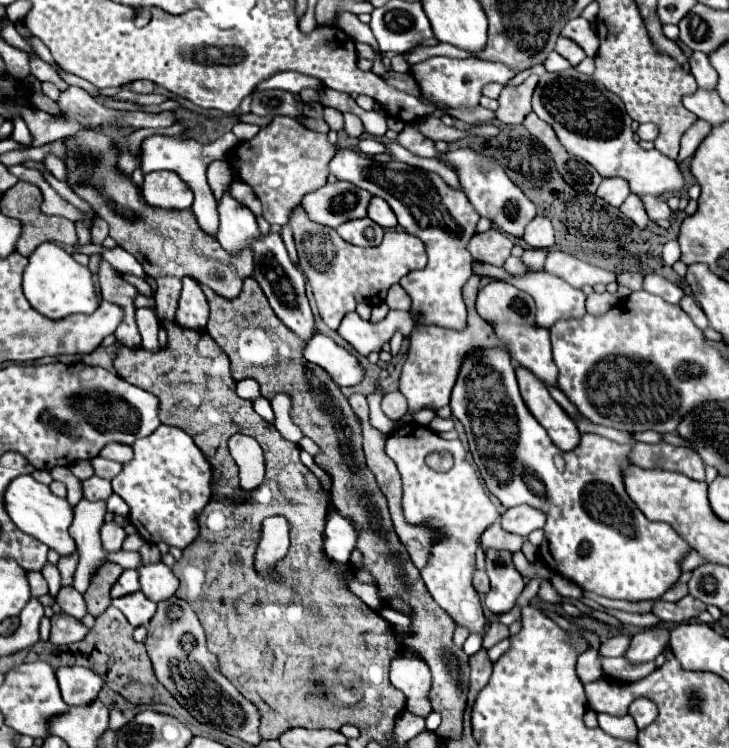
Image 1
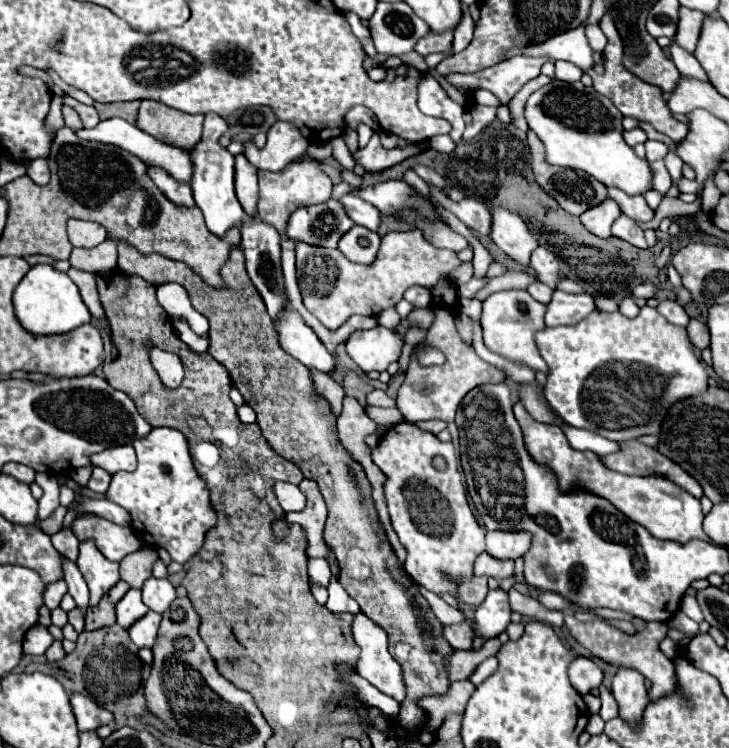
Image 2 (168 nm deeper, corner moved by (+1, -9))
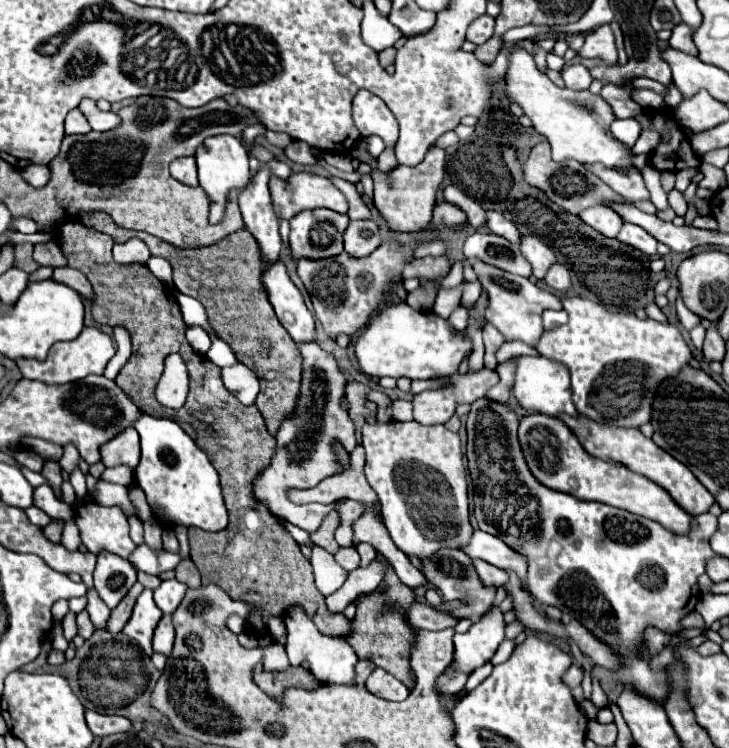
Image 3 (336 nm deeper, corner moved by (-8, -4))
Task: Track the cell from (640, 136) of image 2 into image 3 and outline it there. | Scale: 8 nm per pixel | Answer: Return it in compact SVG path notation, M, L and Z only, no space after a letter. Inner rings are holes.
M629 118L629 120L615 120L611 124L611 134L623 142L625 146L633 146L641 134L641 126L635 118Z

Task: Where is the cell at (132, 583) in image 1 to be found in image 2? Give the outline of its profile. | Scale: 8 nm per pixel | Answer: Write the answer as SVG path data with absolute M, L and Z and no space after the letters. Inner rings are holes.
M130 589L122 601L116 607L118 615L118 625L124 629L130 629L138 619L142 619L148 613L148 607L142 603L142 593L140 589Z

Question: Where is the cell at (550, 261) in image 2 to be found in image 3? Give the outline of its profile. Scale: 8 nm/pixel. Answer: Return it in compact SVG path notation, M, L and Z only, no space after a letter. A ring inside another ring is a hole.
M555 262L555 266L551 266L551 270L547 270L545 282L547 282L551 288L559 290L559 292L567 292L567 290L571 288L569 274L571 274L571 272L569 272L569 268L567 268L567 266L563 266L563 264Z

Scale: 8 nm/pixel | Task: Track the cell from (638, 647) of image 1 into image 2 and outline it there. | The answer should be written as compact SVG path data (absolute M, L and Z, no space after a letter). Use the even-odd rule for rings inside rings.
M618 669L612 679L612 695L618 701L618 717L630 727L638 727L644 717L644 709L650 703L644 677L638 671Z

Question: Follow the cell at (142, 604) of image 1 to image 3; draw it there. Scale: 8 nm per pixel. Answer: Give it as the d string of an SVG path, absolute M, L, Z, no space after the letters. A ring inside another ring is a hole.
M163 614L163 618L159 620L159 626L155 626L153 650L169 656L171 648L173 648L173 640L175 640L175 630L173 630L173 624L171 624L171 616Z

